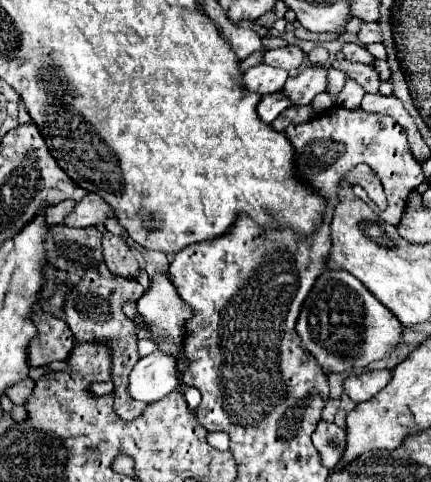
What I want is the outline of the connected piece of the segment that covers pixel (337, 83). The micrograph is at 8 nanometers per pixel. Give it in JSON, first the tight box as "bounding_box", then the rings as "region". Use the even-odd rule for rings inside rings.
{"bounding_box":[328,66,346,98],"region":[[[328,66],[328,80],[330,80],[328,92],[330,92],[332,98],[336,98],[338,92],[342,90],[344,78],[346,78],[346,74],[342,74],[342,70],[338,70],[338,68],[334,68],[334,66]]]}

